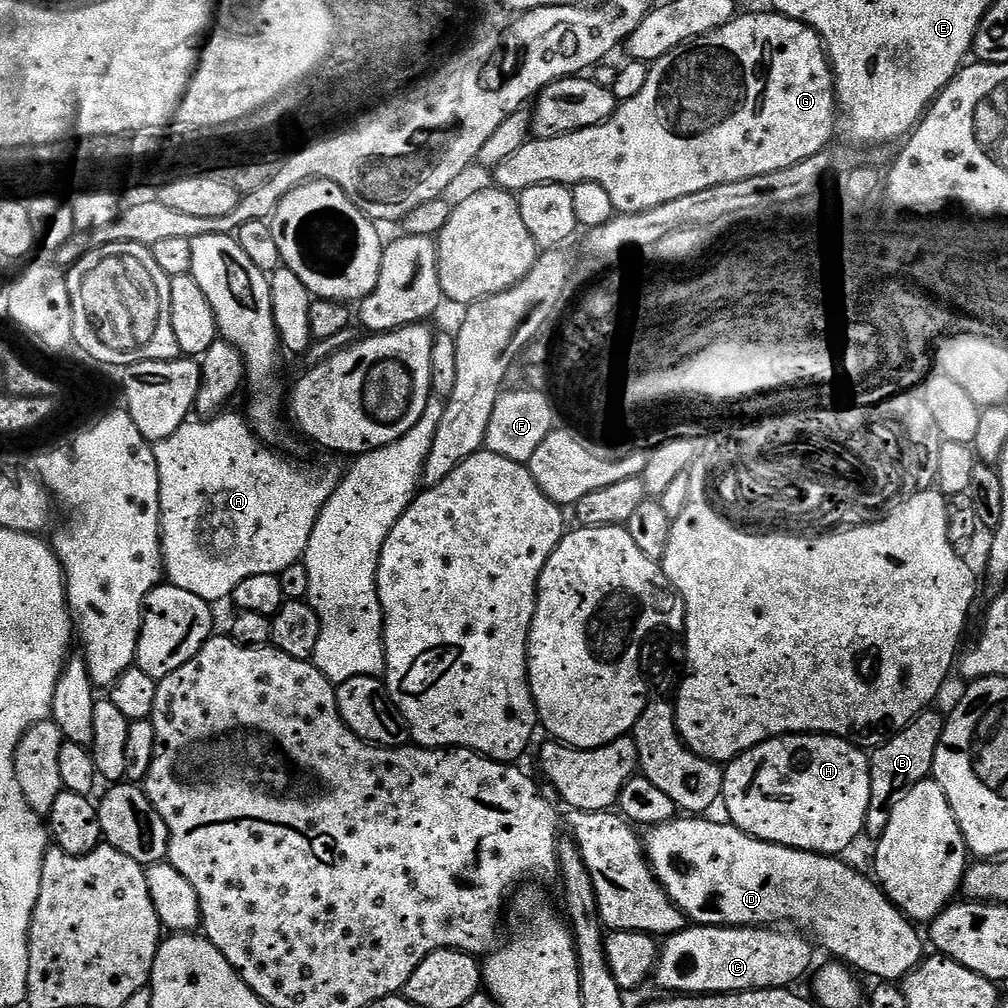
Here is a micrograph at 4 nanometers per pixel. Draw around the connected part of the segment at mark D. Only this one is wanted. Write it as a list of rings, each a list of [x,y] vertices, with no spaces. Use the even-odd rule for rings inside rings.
[[[677,818],[675,820],[671,820],[670,822],[666,822],[665,824],[657,824],[655,826],[649,827],[646,832],[646,855],[648,858],[648,863],[652,866],[652,873],[654,873],[657,878],[660,879],[660,884],[663,888],[668,892],[668,897],[671,898],[675,904],[683,910],[685,916],[688,917],[689,921],[693,925],[696,926],[711,926],[713,928],[763,928],[765,926],[795,926],[797,929],[803,930],[817,945],[821,944],[822,947],[825,948],[826,951],[829,952],[829,957],[835,958],[837,961],[843,962],[847,967],[855,970],[857,973],[863,974],[865,972],[868,976],[877,976],[875,979],[880,982],[900,982],[903,981],[904,977],[908,975],[908,973],[913,972],[913,970],[920,965],[921,960],[925,959],[926,951],[924,952],[924,944],[920,941],[920,936],[916,933],[917,925],[913,923],[913,921],[909,920],[907,916],[904,915],[903,912],[900,911],[899,908],[896,907],[895,904],[892,903],[891,900],[888,899],[887,896],[884,895],[884,889],[880,887],[879,883],[871,875],[863,876],[862,873],[859,872],[856,868],[851,868],[848,864],[843,864],[843,859],[837,858],[836,856],[822,856],[819,852],[803,852],[802,850],[798,850],[797,848],[787,848],[786,846],[782,846],[781,844],[771,844],[770,842],[766,842],[765,840],[756,840],[750,834],[746,834],[742,831],[742,829],[736,827],[735,824],[731,822],[723,822],[724,824],[719,824],[716,820],[704,820],[708,818]]]

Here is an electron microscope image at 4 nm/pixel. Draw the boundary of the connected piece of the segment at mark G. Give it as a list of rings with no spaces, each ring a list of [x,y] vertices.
[[[767,10],[768,12],[752,12],[749,16],[744,14],[737,15],[735,20],[731,20],[726,26],[722,26],[718,30],[714,30],[710,34],[705,36],[699,36],[696,40],[691,40],[688,44],[678,46],[674,50],[670,50],[670,54],[666,54],[662,58],[651,61],[648,77],[646,78],[646,86],[642,86],[642,90],[638,90],[638,94],[634,94],[634,98],[617,103],[616,110],[613,112],[612,117],[608,120],[603,120],[601,124],[595,124],[589,128],[583,128],[577,132],[568,132],[565,136],[555,136],[549,140],[537,140],[535,138],[529,138],[526,143],[522,146],[522,150],[516,151],[514,154],[510,154],[510,158],[506,158],[506,162],[502,162],[499,166],[494,169],[494,180],[495,187],[502,188],[506,192],[513,194],[519,194],[522,190],[526,190],[530,186],[538,186],[539,184],[566,184],[574,185],[581,184],[589,180],[590,182],[598,182],[602,186],[606,186],[606,190],[610,194],[610,202],[614,202],[617,213],[621,212],[641,212],[642,210],[650,210],[654,206],[662,206],[662,202],[674,202],[674,198],[686,198],[686,194],[698,194],[702,190],[710,190],[714,186],[719,184],[725,184],[726,182],[742,182],[746,178],[754,178],[755,176],[761,176],[762,174],[774,174],[778,170],[786,170],[787,168],[793,168],[795,164],[801,164],[804,159],[808,159],[811,156],[823,153],[828,147],[827,144],[831,142],[832,135],[836,132],[836,116],[838,120],[838,105],[836,102],[836,82],[832,75],[832,65],[828,63],[828,53],[824,50],[824,41],[820,39],[820,35],[808,27],[800,20],[792,20],[788,16],[781,16],[779,12],[775,10]]]

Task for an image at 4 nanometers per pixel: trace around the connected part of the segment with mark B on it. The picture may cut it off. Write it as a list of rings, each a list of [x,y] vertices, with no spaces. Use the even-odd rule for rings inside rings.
[[[925,710],[894,736],[889,736],[870,756],[870,806],[866,810],[864,832],[879,838],[890,826],[890,814],[894,806],[918,782],[929,779],[934,766],[934,754],[942,738],[945,717],[933,710]]]

